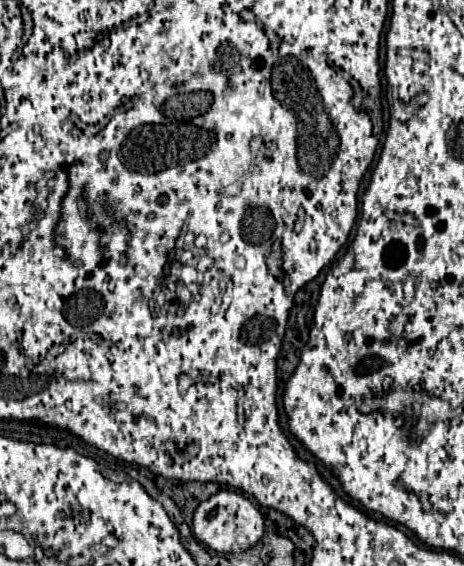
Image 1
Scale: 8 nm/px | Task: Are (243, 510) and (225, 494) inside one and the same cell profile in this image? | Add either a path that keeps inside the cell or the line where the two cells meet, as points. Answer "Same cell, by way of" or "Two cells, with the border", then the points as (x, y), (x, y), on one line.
Same cell, by way of (243, 504)

